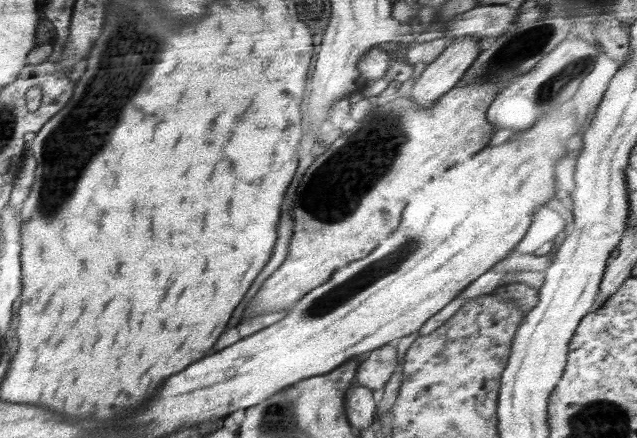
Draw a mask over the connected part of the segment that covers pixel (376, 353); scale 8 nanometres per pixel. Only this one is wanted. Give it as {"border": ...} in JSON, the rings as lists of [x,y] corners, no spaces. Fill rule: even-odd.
{"border":[[[386,343],[368,353],[362,363],[358,365],[355,383],[367,389],[384,388],[388,379],[392,377],[398,364],[397,347],[395,343]]]}

